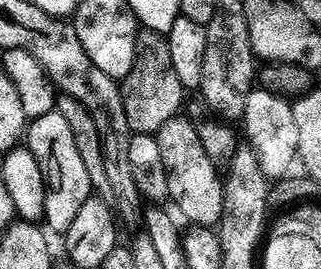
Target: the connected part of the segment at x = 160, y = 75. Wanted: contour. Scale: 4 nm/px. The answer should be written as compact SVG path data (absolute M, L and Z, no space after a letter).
M137 31L134 62L130 66L130 74L124 76L119 87L131 133L154 134L162 125L170 122L170 118L178 115L181 111L180 103L186 96L186 89L182 86L182 82L178 82L178 74L170 62L170 46L161 33Z

